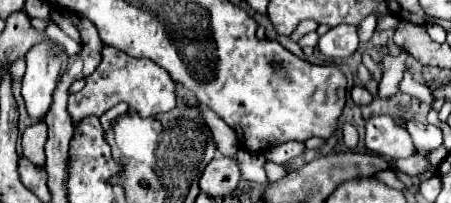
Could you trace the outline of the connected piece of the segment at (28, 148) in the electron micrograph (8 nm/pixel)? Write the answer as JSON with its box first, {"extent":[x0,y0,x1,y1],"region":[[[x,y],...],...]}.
{"extent":[23,122,48,168],"region":[[[39,122],[39,124],[33,124],[29,126],[25,132],[23,132],[23,156],[35,164],[37,168],[43,168],[45,166],[45,152],[44,147],[47,141],[48,128]]]}

